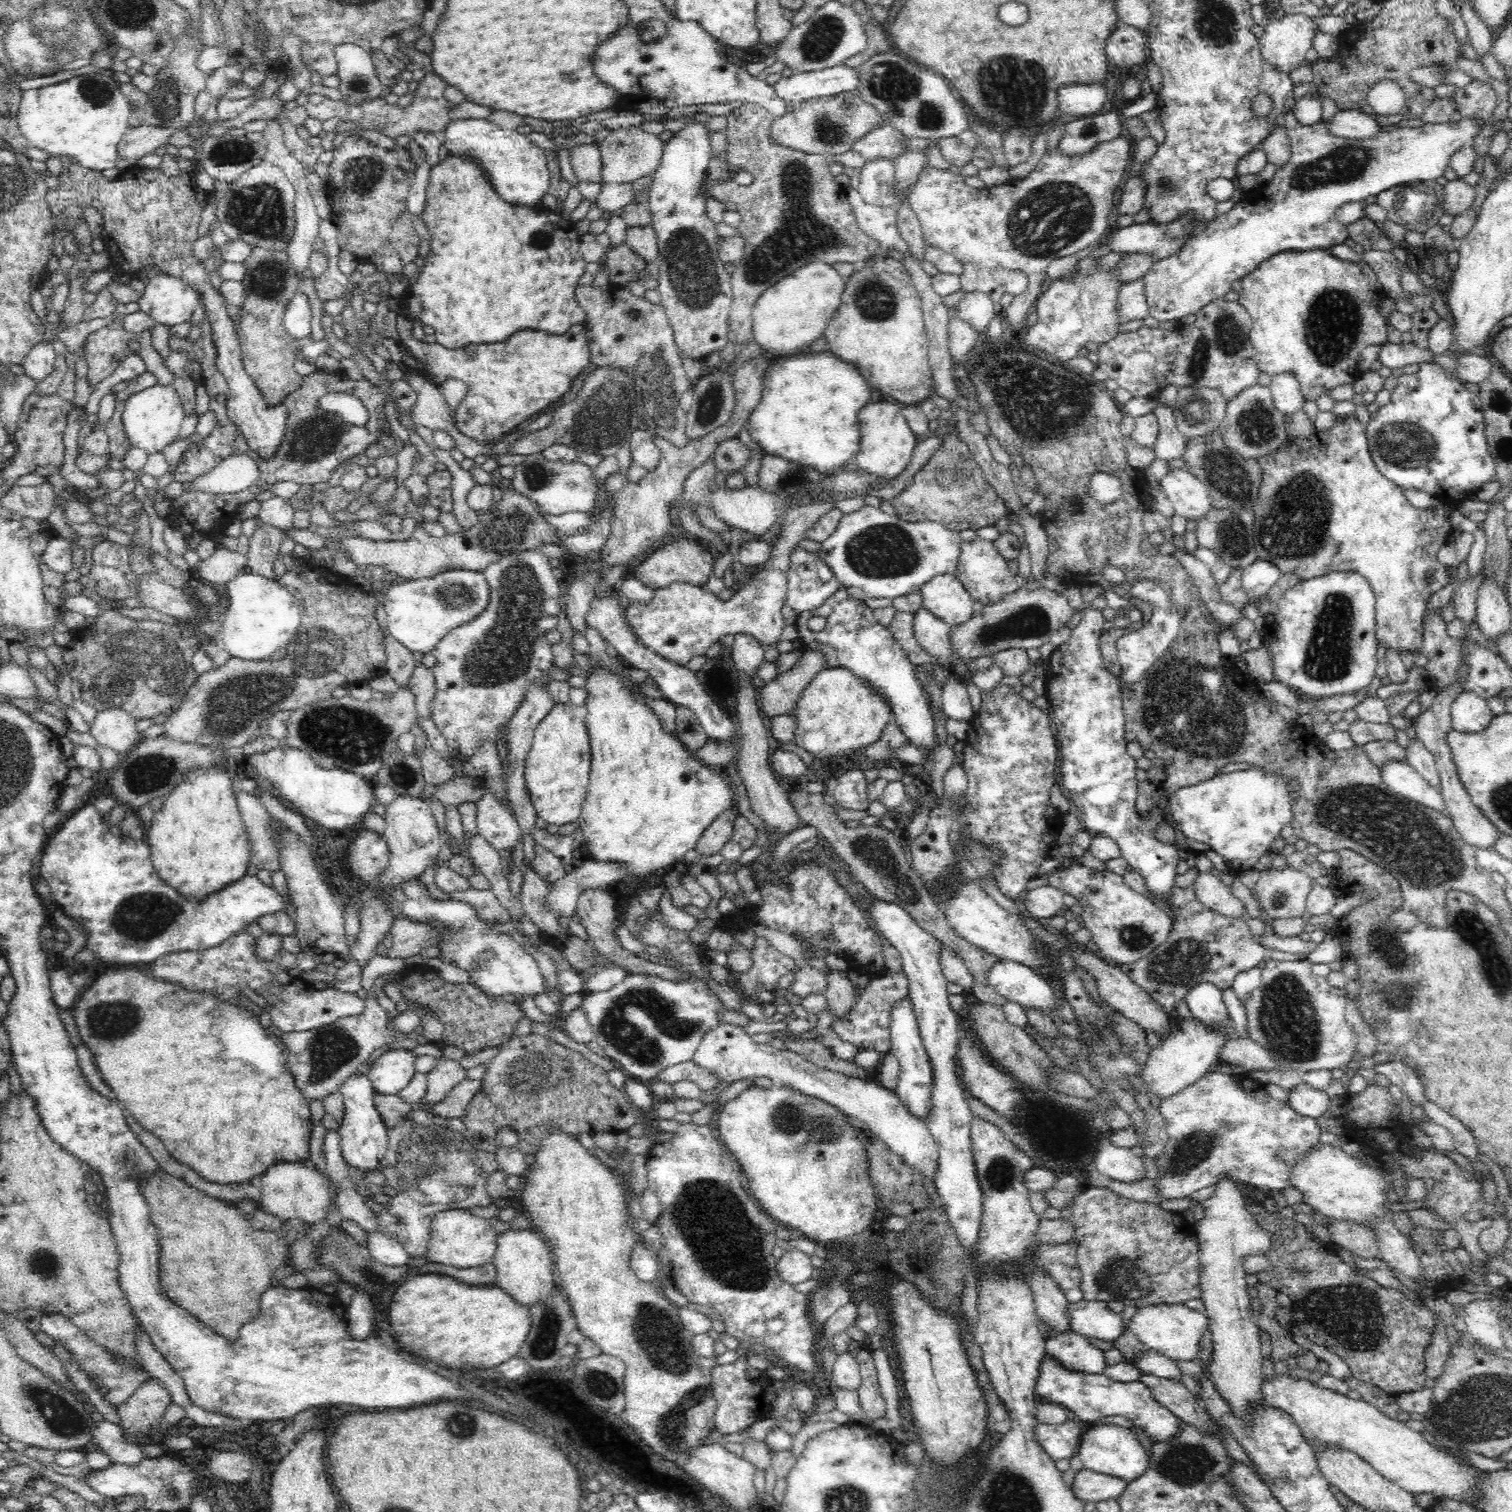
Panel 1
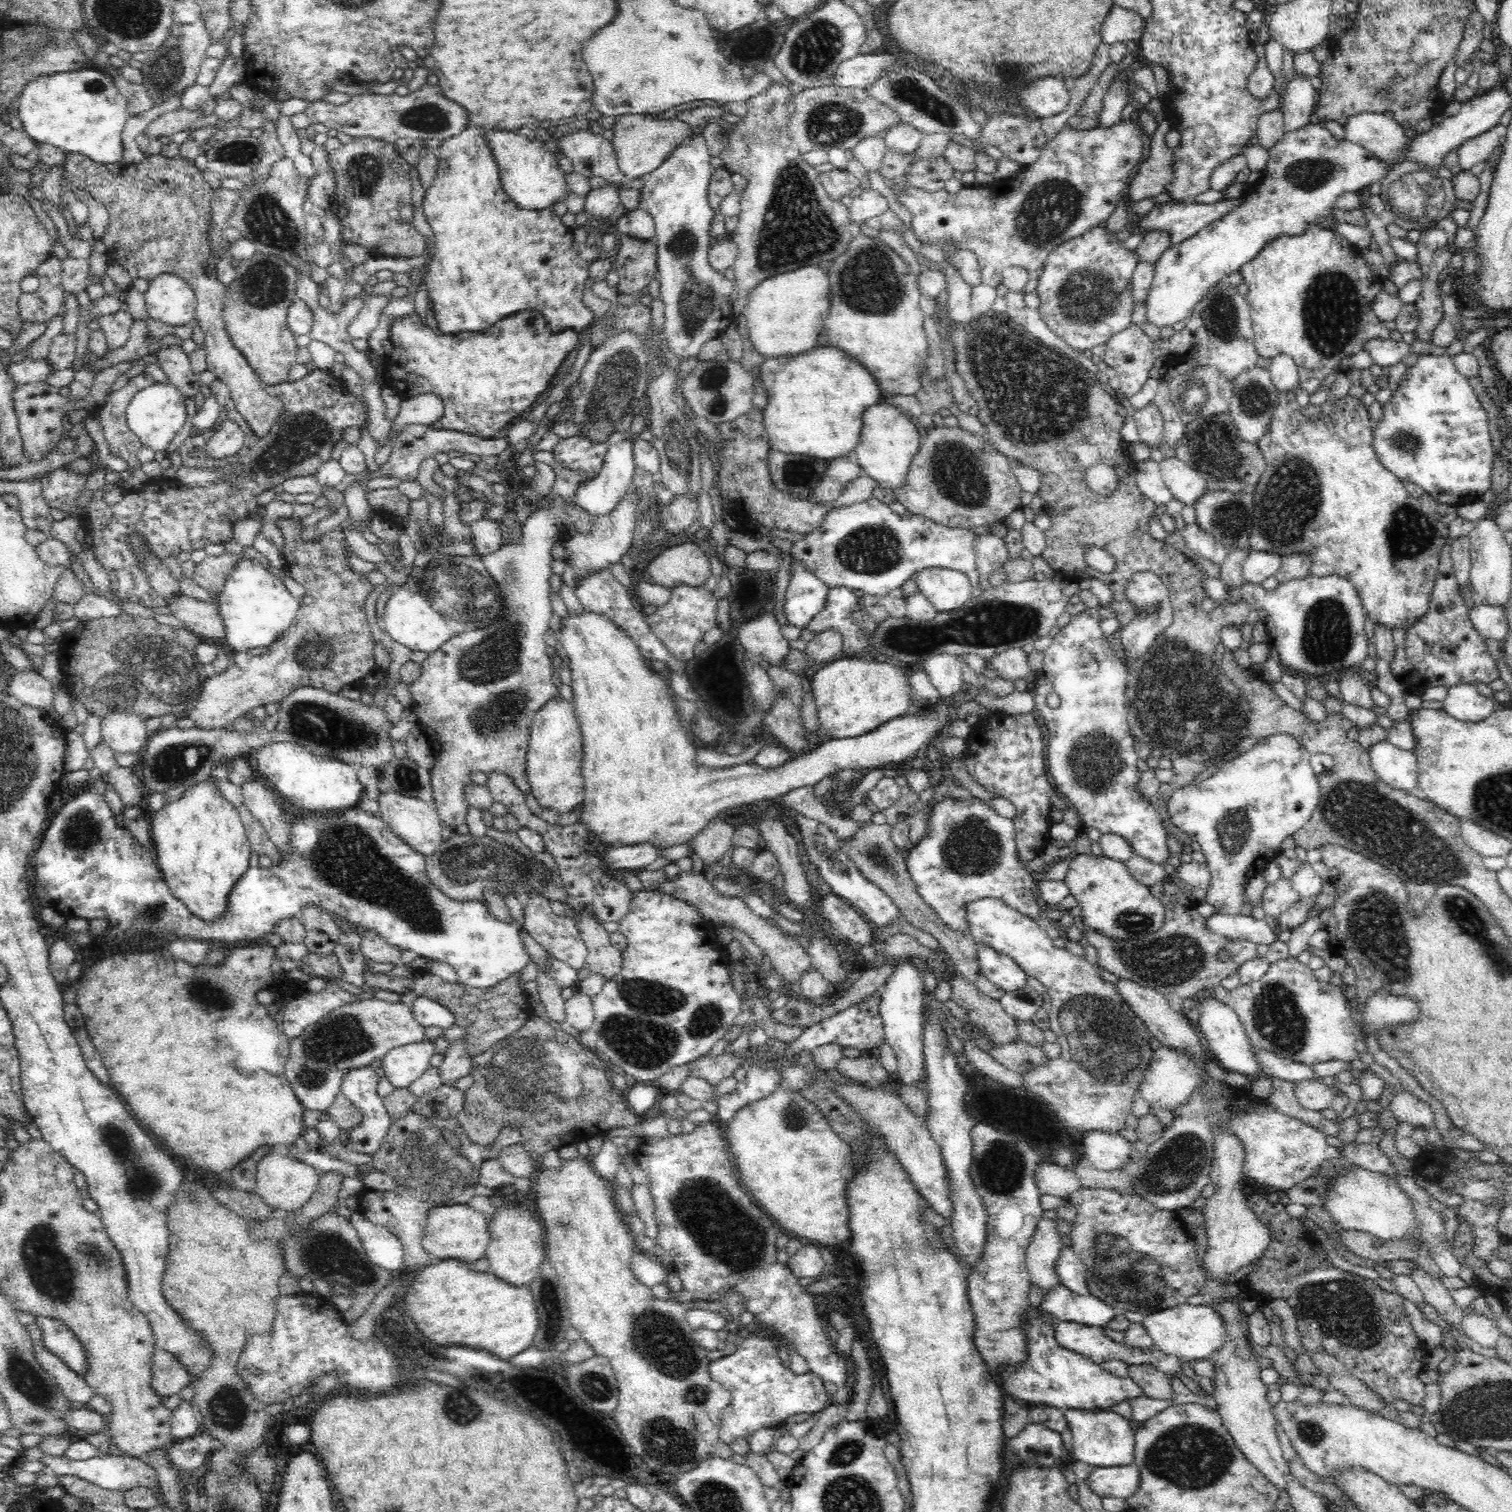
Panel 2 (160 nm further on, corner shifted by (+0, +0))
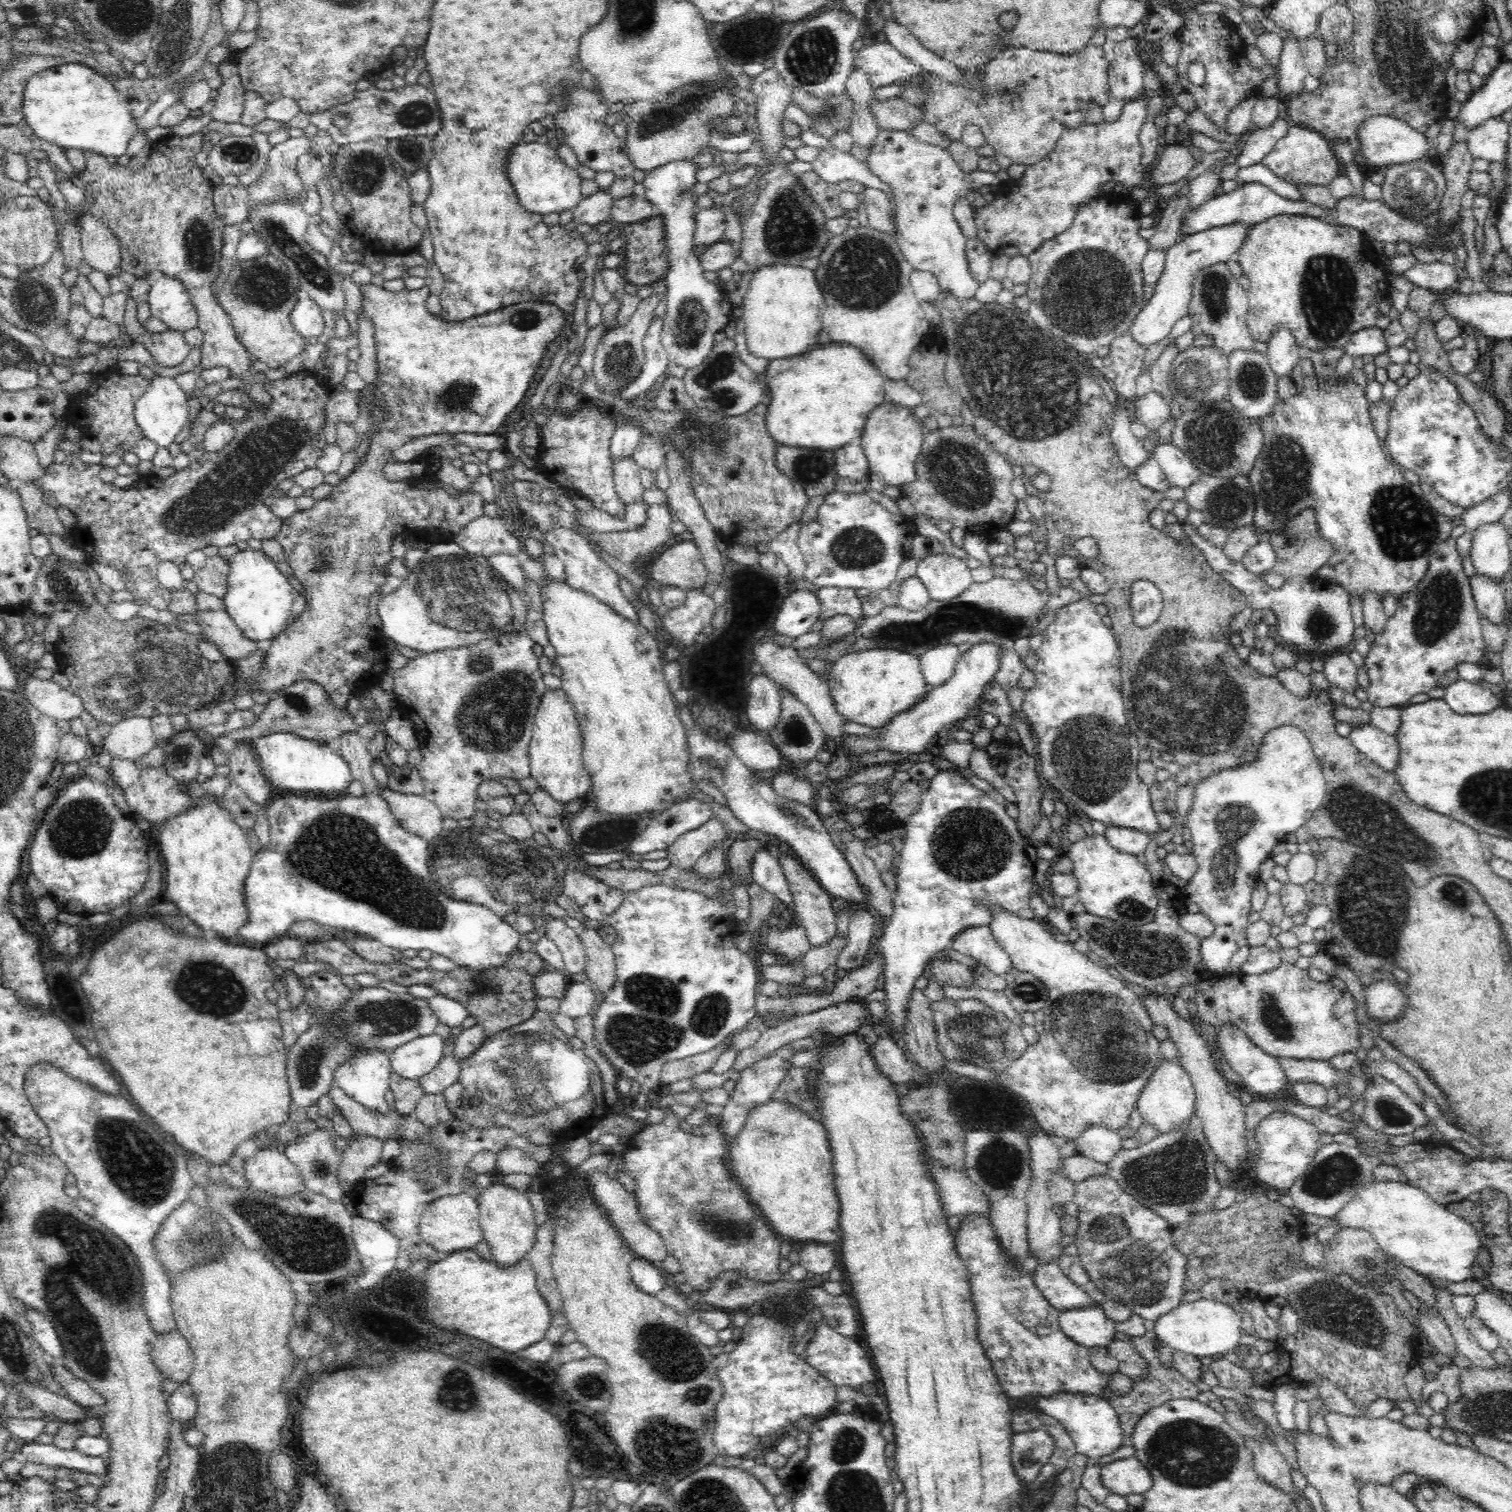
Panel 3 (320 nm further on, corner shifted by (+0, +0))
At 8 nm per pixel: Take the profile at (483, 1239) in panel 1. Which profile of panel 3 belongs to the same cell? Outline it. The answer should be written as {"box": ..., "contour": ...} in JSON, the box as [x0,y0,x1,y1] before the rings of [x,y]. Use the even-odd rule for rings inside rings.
{"box":[419,1192,483,1255],"contour":[[[464,1192],[441,1196],[429,1202],[421,1217],[419,1233],[422,1235],[422,1239],[436,1251],[446,1255],[462,1249],[474,1250],[476,1244],[483,1240],[476,1197]]]}

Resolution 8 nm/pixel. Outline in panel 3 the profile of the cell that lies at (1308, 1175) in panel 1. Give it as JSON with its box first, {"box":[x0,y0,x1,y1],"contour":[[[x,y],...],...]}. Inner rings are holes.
{"box":[1336,1179,1482,1282],"contour":[[[1375,1179],[1364,1184],[1364,1188],[1360,1188],[1336,1216],[1340,1227],[1367,1231],[1388,1257],[1420,1274],[1448,1282],[1474,1279],[1472,1268],[1478,1258],[1478,1252],[1482,1249],[1482,1231],[1448,1210],[1445,1205],[1436,1202],[1421,1188],[1404,1182]]]}

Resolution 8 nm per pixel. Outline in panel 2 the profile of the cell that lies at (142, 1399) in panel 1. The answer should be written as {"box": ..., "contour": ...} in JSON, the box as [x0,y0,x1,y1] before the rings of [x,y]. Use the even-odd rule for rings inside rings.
{"box":[151,1349,192,1399],"contour":[[[156,1349],[151,1358],[152,1361],[152,1389],[160,1395],[160,1399],[179,1394],[184,1387],[190,1386],[192,1377],[182,1367],[178,1357],[166,1352],[166,1350]]]}

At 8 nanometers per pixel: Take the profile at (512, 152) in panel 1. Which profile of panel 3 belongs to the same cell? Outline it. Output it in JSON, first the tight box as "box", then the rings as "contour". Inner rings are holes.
{"box":[506,142,582,215],"contour":[[[518,142],[506,152],[506,175],[516,191],[518,202],[528,212],[544,215],[572,210],[580,204],[582,178],[575,168],[566,166],[556,149],[540,142]]]}

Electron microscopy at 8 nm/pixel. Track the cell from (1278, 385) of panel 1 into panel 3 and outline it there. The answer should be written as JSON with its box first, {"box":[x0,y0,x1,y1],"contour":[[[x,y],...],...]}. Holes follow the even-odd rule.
{"box":[1266,327,1302,376],"contour":[[[1286,327],[1277,328],[1267,342],[1266,358],[1276,376],[1286,376],[1301,359],[1302,350],[1296,343],[1292,331]]]}

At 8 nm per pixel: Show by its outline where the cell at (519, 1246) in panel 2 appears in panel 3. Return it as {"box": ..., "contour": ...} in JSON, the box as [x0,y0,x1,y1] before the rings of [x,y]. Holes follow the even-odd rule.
{"box":[477,1182,538,1267],"contour":[[[494,1182],[482,1190],[477,1196],[477,1201],[483,1240],[489,1244],[493,1260],[500,1267],[509,1267],[526,1259],[536,1242],[538,1226],[535,1221],[536,1213],[524,1191]]]}

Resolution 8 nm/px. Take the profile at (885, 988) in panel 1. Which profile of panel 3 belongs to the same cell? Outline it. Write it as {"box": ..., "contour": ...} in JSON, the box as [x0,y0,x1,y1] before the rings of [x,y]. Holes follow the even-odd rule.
{"box":[719,1046,795,1140],"contour":[[[782,1046],[782,1048],[775,1050],[770,1056],[755,1062],[752,1067],[740,1072],[742,1076],[737,1080],[732,1093],[729,1093],[730,1098],[728,1098],[728,1102],[724,1104],[721,1114],[722,1121],[719,1127],[726,1138],[731,1140],[744,1128],[744,1122],[746,1122],[746,1118],[752,1108],[756,1108],[756,1106],[772,1099],[772,1093],[779,1087],[780,1082],[786,1078],[788,1070],[792,1068],[790,1058],[792,1058],[795,1052],[795,1050]]]}

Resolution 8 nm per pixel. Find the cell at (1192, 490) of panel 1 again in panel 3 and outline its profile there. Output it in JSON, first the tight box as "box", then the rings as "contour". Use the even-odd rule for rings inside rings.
{"box":[1152,442,1202,490],"contour":[[[1171,442],[1160,443],[1157,446],[1152,454],[1170,486],[1186,490],[1198,482],[1202,472],[1196,468],[1186,453],[1174,447]]]}

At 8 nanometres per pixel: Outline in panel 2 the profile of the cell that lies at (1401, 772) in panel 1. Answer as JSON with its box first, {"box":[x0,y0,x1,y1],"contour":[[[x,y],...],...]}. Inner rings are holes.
{"box":[1367,742,1425,799],"contour":[[[1377,742],[1367,749],[1371,758],[1371,767],[1390,787],[1412,793],[1421,799],[1425,795],[1417,788],[1418,765],[1416,755],[1402,750],[1391,742]]]}

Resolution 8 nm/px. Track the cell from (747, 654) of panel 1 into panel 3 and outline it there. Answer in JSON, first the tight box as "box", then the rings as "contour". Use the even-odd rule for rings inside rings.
{"box":[747,673,780,737],"contour":[[[764,673],[753,675],[748,685],[747,715],[751,728],[768,737],[780,722],[780,686]]]}

